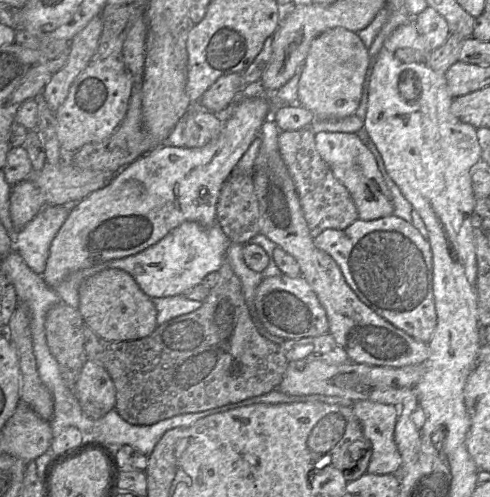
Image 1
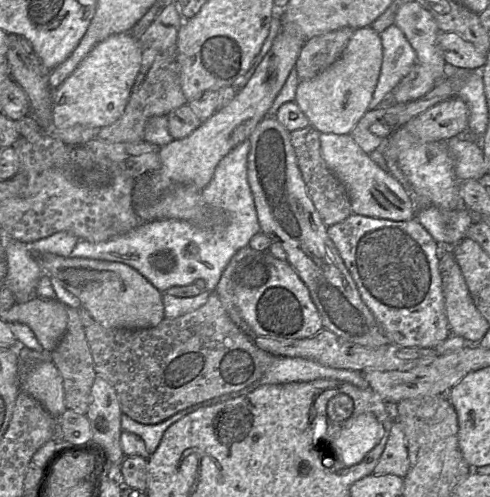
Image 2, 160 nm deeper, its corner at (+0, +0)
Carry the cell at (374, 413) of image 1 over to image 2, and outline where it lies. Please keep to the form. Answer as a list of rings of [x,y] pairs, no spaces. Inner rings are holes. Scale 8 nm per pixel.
[[[398,420],[392,423],[383,453],[374,468],[374,474],[392,474],[404,478],[409,469],[406,438]]]

